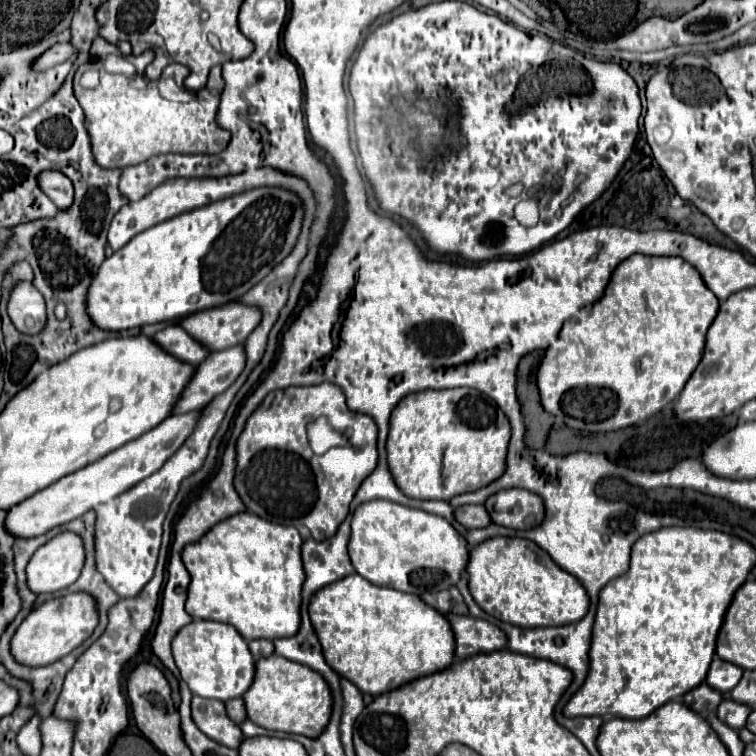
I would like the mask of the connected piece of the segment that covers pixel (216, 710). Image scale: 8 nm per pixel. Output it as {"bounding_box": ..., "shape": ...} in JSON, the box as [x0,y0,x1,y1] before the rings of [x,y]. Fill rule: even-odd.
{"bounding_box":[192,696,242,748],"shape":[[[192,696],[192,720],[194,724],[218,744],[228,748],[238,748],[242,742],[242,732],[238,724],[234,724],[226,716],[226,708],[220,700],[206,700],[202,696]]]}

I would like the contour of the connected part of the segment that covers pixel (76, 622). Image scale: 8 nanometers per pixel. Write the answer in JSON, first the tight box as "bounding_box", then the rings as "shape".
{"bounding_box":[10,592,98,668],"shape":[[[82,592],[46,600],[40,608],[32,610],[24,618],[24,622],[18,626],[18,630],[10,640],[10,654],[18,664],[24,664],[24,666],[32,666],[32,668],[48,666],[60,660],[62,656],[70,654],[94,632],[98,624],[96,616],[98,614],[94,608],[94,600],[90,600],[90,596],[82,596]]]}

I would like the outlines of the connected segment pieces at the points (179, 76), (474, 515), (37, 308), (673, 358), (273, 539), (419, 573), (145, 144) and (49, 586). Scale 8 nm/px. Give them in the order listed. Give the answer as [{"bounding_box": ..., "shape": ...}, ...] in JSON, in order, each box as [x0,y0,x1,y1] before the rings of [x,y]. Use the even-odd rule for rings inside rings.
[{"bounding_box":[162,64,188,82],"shape":[[[170,64],[170,66],[166,66],[166,68],[164,68],[164,72],[162,72],[162,76],[164,76],[164,78],[168,78],[168,76],[170,76],[170,78],[174,78],[176,82],[182,82],[182,80],[186,78],[186,74],[188,74],[188,70],[186,70],[186,68],[182,68],[182,66],[172,66],[172,64]]]},{"bounding_box":[454,506,490,528],"shape":[[[460,506],[454,510],[454,518],[466,528],[484,528],[490,524],[490,518],[484,506]]]},{"bounding_box":[8,280,46,334],"shape":[[[22,280],[14,284],[8,300],[8,316],[20,332],[34,334],[44,328],[46,304],[32,282]]]},{"bounding_box":[536,256,718,434],"shape":[[[628,256],[616,266],[604,296],[592,306],[582,308],[578,316],[568,318],[558,340],[548,346],[536,376],[544,410],[568,428],[590,434],[612,432],[648,420],[678,396],[682,384],[686,384],[690,372],[698,366],[706,328],[710,328],[716,312],[718,298],[704,286],[698,270],[686,260],[674,256]]]},{"bounding_box":[182,512,302,638],"shape":[[[240,512],[214,524],[198,542],[186,544],[182,562],[190,574],[186,612],[192,618],[232,624],[242,638],[286,638],[298,632],[302,590],[302,538],[294,526],[282,526]]]},{"bounding_box":[350,500,466,596],"shape":[[[370,500],[354,510],[350,528],[350,562],[362,578],[376,586],[420,596],[424,592],[440,592],[448,586],[456,586],[466,568],[466,540],[442,516],[406,508],[390,500]]]},{"bounding_box":[74,72,230,168],"shape":[[[104,72],[100,76],[100,84],[90,90],[82,88],[78,80],[74,80],[74,96],[78,98],[84,110],[92,154],[96,164],[102,168],[126,168],[168,152],[174,154],[222,152],[222,148],[226,148],[230,140],[230,134],[222,132],[214,124],[220,92],[222,90],[202,90],[196,94],[198,100],[180,104],[162,98],[156,82],[148,82],[142,90],[132,88],[124,74]]]},{"bounding_box":[26,532,84,594],"shape":[[[72,532],[58,534],[38,548],[26,566],[28,588],[34,594],[52,594],[78,580],[84,564],[82,540]]]}]

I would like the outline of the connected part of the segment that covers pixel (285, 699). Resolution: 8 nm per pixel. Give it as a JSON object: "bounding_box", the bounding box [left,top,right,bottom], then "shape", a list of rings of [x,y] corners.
{"bounding_box":[242,654,332,736],"shape":[[[278,654],[266,656],[256,660],[254,664],[254,680],[248,692],[242,696],[246,706],[246,716],[254,724],[266,730],[280,730],[288,734],[304,734],[304,736],[318,736],[322,728],[326,728],[330,712],[332,712],[332,698],[328,684],[318,676],[318,672],[286,660]]]}

